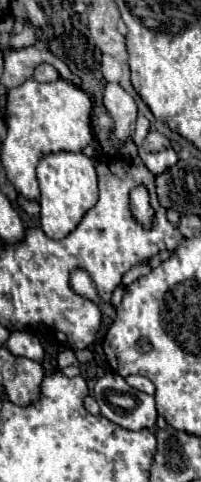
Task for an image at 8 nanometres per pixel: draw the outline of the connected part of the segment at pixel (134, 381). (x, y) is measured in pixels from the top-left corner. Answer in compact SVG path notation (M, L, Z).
M131 375L125 378L126 382L133 388L144 391L149 395L154 395L155 387L146 377L140 375Z

